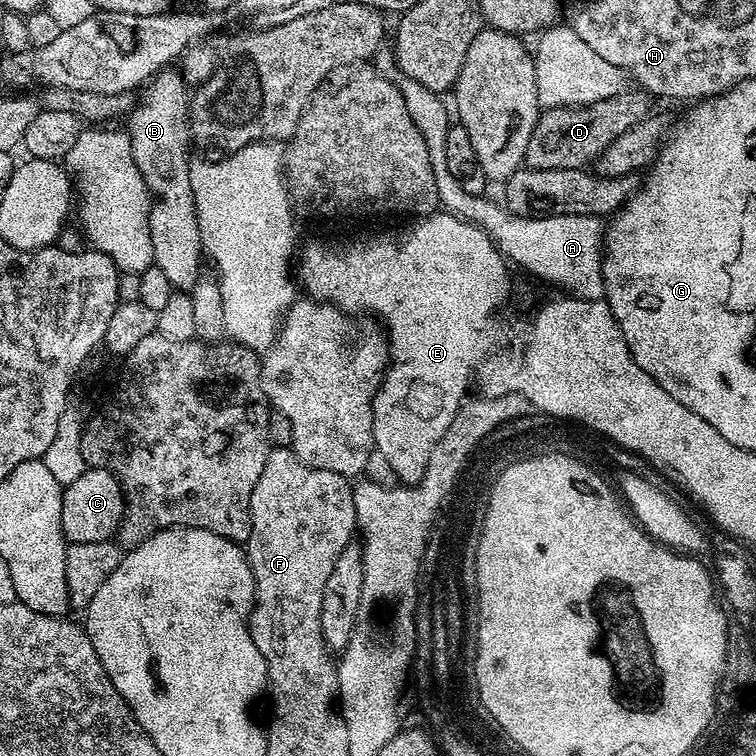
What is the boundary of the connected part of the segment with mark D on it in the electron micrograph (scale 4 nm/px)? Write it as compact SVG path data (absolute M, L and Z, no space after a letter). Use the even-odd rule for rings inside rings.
M625 90L614 98L583 106L543 109L534 126L534 134L530 134L524 164L538 170L587 169L600 157L602 150L606 150L606 146L614 142L614 138L626 134L626 130L630 130L649 115L649 93L635 91Z

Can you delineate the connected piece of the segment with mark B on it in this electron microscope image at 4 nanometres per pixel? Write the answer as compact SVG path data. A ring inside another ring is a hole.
M169 66L156 73L140 94L138 103L127 117L126 131L134 162L148 191L153 195L148 219L152 259L154 267L162 270L166 278L170 278L173 289L188 290L202 275L200 231L194 190L190 186L190 155L188 156L190 88L184 83L184 73Z

